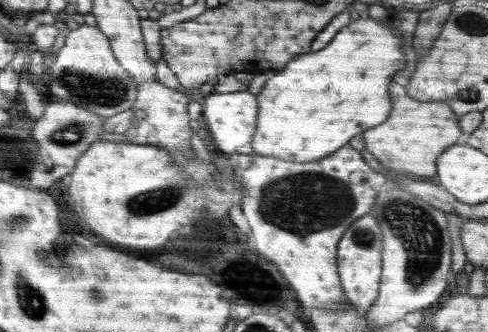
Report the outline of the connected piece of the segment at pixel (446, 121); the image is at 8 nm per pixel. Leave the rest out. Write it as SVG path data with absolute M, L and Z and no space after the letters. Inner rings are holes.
M392 83L392 95L396 95L396 111L388 123L380 123L372 131L364 131L366 149L384 167L390 167L390 174L414 175L414 177L432 177L437 173L440 154L454 146L463 132L459 117L448 103L440 101L414 101L404 95L404 87Z

